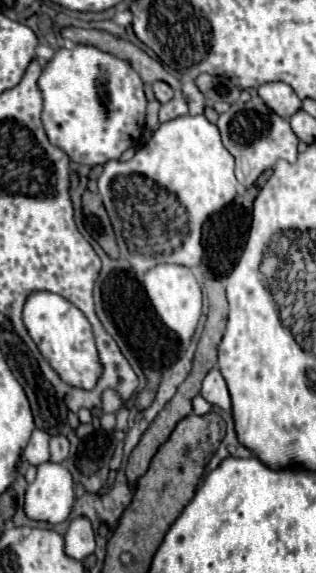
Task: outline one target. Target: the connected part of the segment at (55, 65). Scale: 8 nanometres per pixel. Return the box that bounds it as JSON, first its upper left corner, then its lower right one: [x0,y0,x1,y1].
[38,45,148,165]

